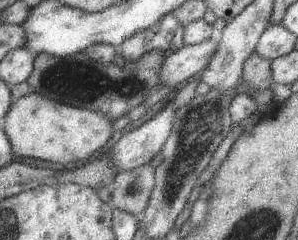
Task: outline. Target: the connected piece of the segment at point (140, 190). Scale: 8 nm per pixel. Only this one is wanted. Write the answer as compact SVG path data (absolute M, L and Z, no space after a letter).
M144 164L118 172L111 183L109 204L117 210L139 216L149 203L150 192L154 187L153 168Z

